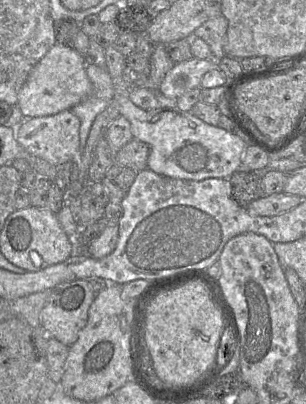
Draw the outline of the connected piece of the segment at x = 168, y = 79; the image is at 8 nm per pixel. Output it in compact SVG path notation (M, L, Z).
M198 59L175 63L165 75L159 92L169 99L177 99L186 91L200 87L202 77L210 70L218 68L217 60Z

